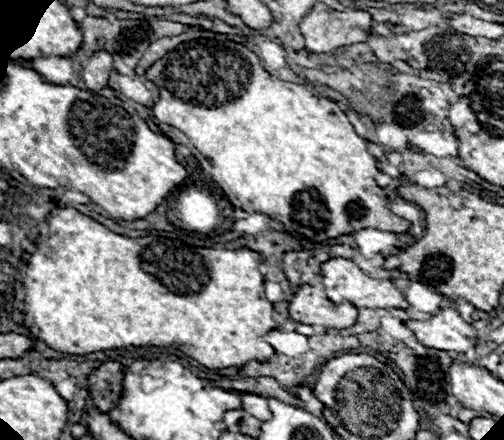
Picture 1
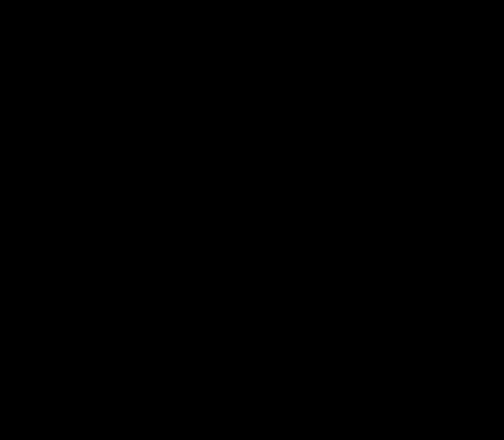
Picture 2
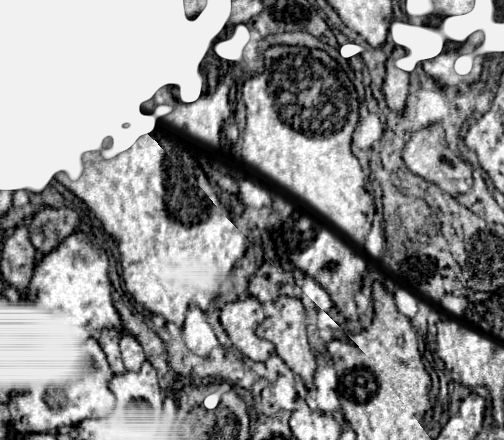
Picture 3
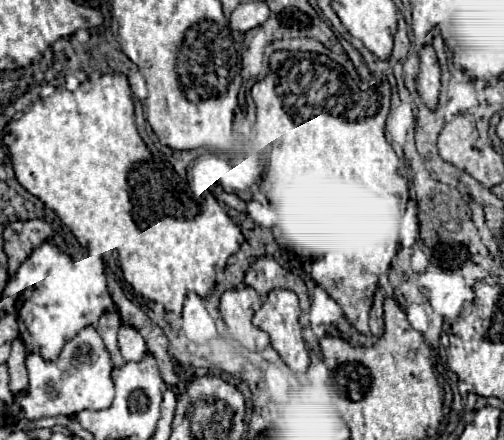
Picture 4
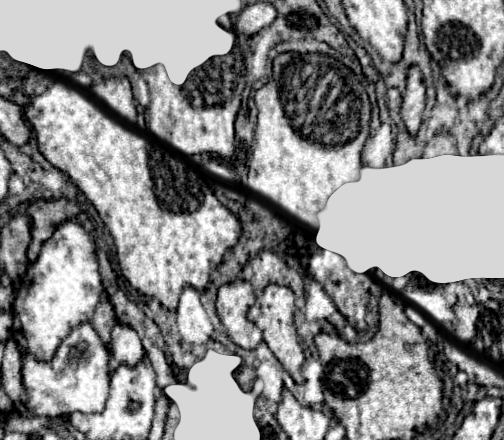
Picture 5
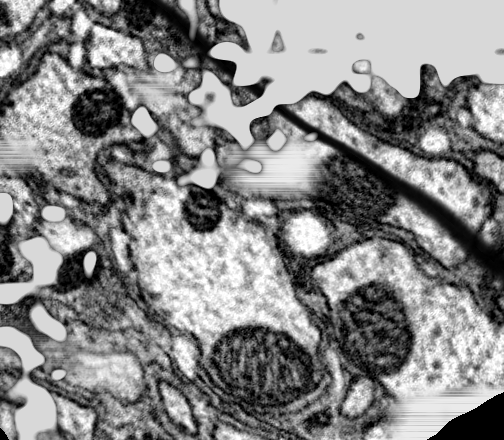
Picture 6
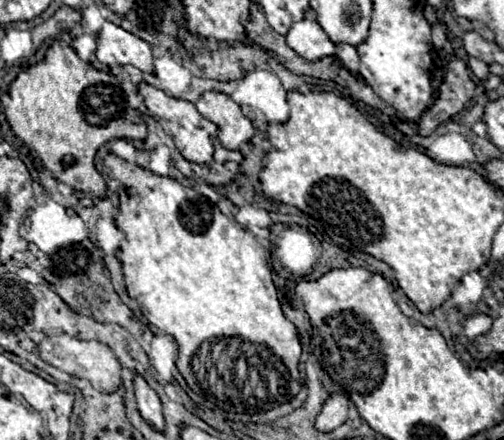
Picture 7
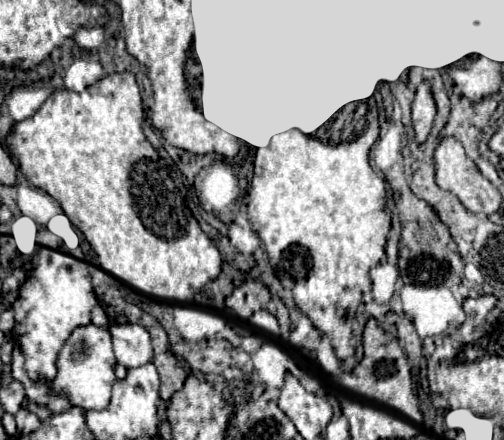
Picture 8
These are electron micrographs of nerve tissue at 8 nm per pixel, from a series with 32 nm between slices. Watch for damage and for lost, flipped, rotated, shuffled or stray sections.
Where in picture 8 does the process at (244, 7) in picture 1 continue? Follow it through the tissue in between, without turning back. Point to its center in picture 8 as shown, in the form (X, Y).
(424, 109)

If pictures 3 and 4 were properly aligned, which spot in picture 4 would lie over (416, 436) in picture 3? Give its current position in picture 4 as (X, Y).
(411, 429)

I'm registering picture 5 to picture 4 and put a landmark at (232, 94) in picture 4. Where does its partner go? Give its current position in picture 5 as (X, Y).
(235, 99)

